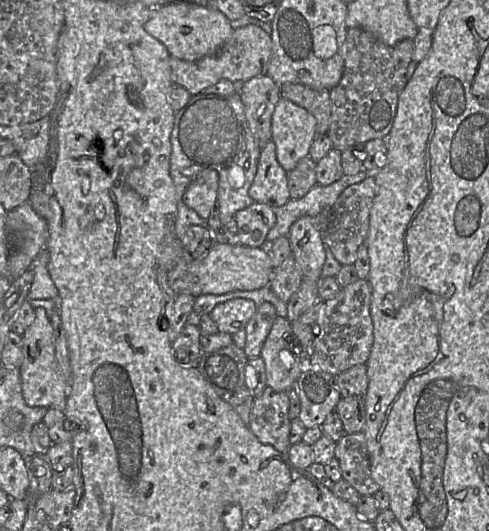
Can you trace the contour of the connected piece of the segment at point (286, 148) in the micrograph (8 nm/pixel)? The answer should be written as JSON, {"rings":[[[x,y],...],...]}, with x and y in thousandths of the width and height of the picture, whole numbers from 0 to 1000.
{"rings":[[[573,183],[554,224],[554,260],[564,277],[564,296],[585,324],[599,320],[609,305],[632,294],[634,277],[646,258],[646,222],[624,203]]]}

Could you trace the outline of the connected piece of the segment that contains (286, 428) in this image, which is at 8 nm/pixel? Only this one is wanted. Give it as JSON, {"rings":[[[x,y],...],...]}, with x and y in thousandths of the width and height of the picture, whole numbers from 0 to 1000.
{"rings":[[[546,725],[538,738],[519,750],[507,804],[534,834],[552,836],[571,851],[587,853],[595,838],[589,738],[564,736]]]}

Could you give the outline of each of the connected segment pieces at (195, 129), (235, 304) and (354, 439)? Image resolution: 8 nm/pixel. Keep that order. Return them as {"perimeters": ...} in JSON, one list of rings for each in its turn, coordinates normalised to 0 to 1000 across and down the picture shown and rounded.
{"perimeters":[[[[487,175],[468,181],[393,179],[382,196],[356,215],[348,267],[346,324],[360,358],[358,439],[366,452],[384,426],[423,427],[423,414],[411,411],[374,379],[382,352],[417,320],[440,320],[448,331],[442,390],[448,394],[454,426],[476,411],[485,397],[521,380],[509,369],[507,358],[521,333],[534,279],[509,245]]],[[[474,561],[446,571],[429,588],[429,595],[448,625],[474,631],[501,618],[524,582],[526,574],[511,563]]],[[[740,814],[706,817],[687,832],[685,857],[699,902],[736,932],[765,932],[775,915],[759,898],[757,863]]]]}

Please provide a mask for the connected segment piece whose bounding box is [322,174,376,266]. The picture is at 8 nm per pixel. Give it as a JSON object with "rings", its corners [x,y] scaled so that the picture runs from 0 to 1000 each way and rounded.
{"rings":[[[755,328],[742,341],[712,350],[677,390],[677,418],[658,437],[661,458],[677,471],[685,488],[699,501],[722,499],[732,465],[746,458],[767,362],[767,335],[765,330]]]}

